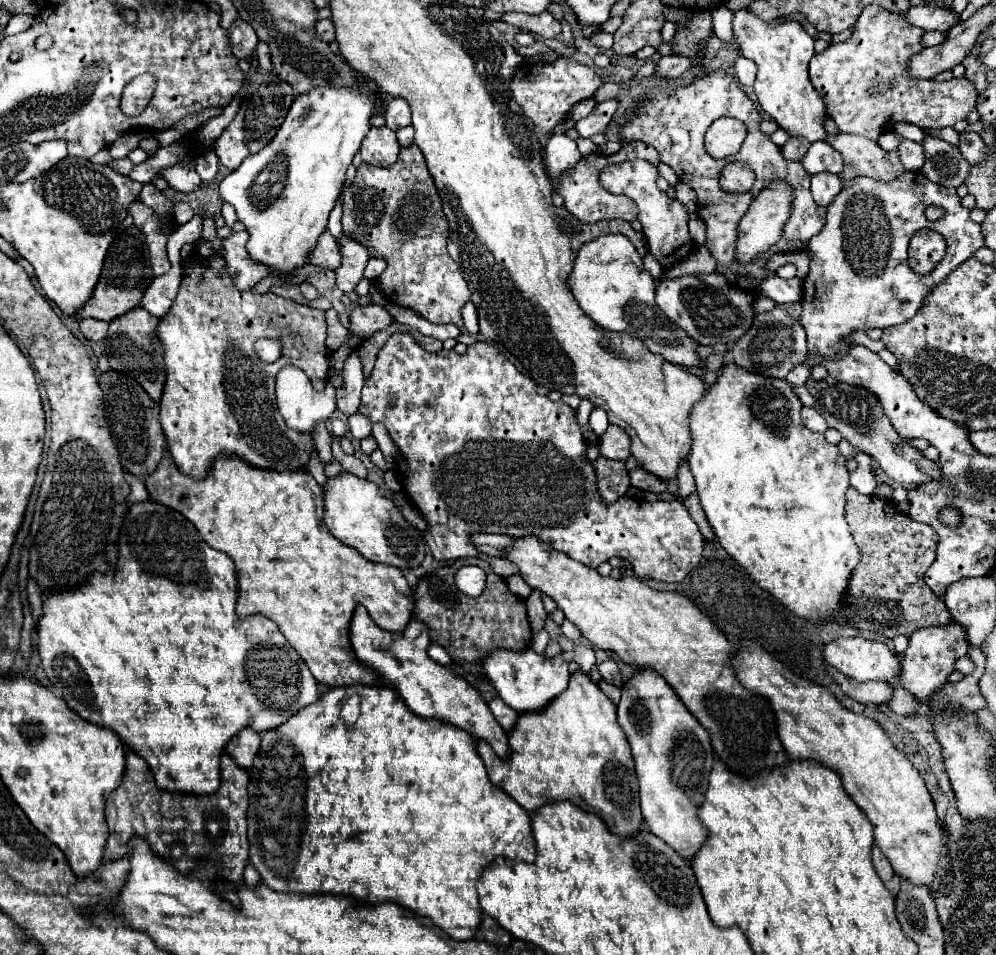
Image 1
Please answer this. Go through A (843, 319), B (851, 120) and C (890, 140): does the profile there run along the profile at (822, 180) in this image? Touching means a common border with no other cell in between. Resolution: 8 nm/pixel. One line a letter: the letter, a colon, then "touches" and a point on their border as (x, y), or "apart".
A: touches (836, 195)
B: apart
C: apart

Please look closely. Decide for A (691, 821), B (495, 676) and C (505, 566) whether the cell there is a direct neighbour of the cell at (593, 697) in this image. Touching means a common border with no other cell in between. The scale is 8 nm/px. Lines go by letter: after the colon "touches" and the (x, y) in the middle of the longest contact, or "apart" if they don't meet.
A: touches (633, 763)
B: touches (548, 701)
C: apart

